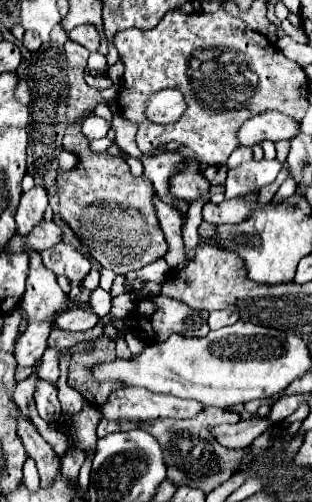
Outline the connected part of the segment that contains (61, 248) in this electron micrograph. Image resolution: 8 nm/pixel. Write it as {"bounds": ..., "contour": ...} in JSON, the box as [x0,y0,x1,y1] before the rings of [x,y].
{"bounds":[42,243,92,283],"contour":[[[58,243],[42,251],[42,261],[44,261],[44,267],[50,269],[54,275],[64,275],[72,283],[82,281],[92,269],[90,261],[80,251],[76,251],[66,243]]]}

